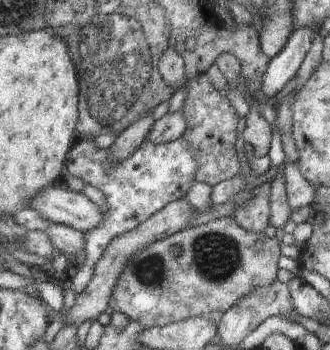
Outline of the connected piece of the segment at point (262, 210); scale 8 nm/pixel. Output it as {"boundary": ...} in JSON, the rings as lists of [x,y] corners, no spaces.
{"boundary":[[[270,185],[255,188],[252,199],[239,207],[235,219],[245,231],[265,233],[265,227],[270,224]]]}

